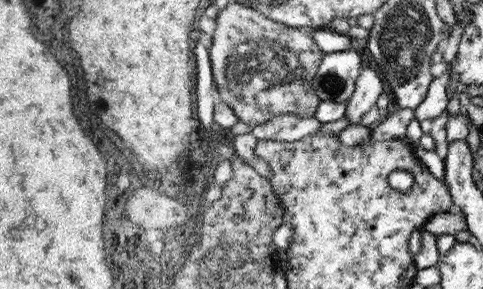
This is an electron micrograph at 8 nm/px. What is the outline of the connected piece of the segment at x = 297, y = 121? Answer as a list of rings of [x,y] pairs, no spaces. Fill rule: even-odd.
[[[283,113],[278,117],[273,117],[272,120],[255,125],[251,134],[257,140],[292,142],[315,134],[322,124],[324,123],[315,117],[304,118],[295,113]]]

